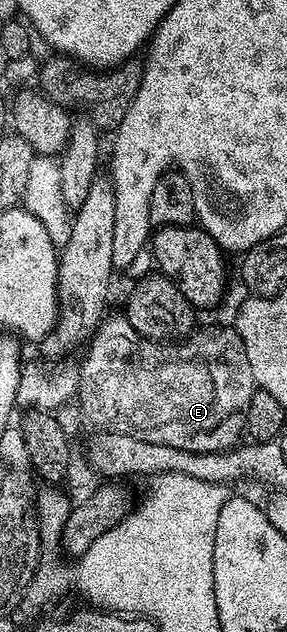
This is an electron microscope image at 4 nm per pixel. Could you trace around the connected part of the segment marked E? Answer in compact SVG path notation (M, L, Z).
M120 314L120 316L112 317L109 315L101 320L99 327L96 328L87 343L87 346L89 345L88 354L84 362L79 365L78 401L80 400L80 408L84 411L85 418L93 424L91 427L102 432L130 434L130 438L142 438L142 442L158 442L162 446L174 446L178 450L190 450L191 452L226 452L230 448L237 447L245 435L244 419L246 410L250 410L250 398L254 391L250 362L246 362L246 350L242 346L242 338L236 333L235 327L202 328L193 331L191 336L179 342L157 342L138 335L134 326L130 326L127 315Z

